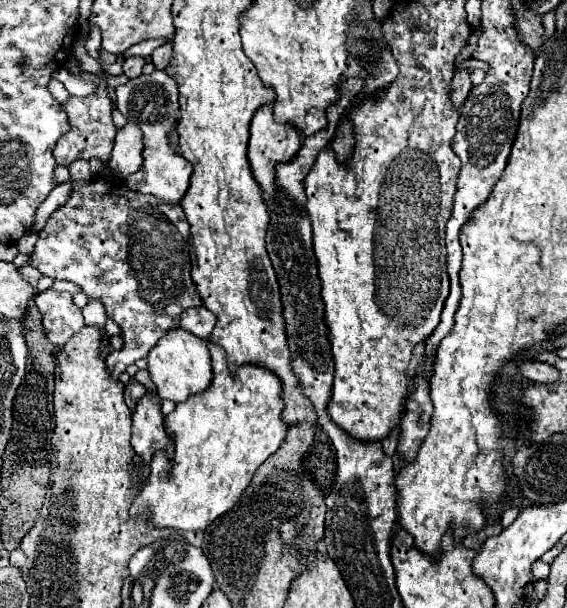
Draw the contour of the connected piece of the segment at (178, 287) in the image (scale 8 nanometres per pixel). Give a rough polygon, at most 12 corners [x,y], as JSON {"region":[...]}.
{"region":[[73,182],[31,264],[101,300],[119,378],[203,300],[181,206]]}

